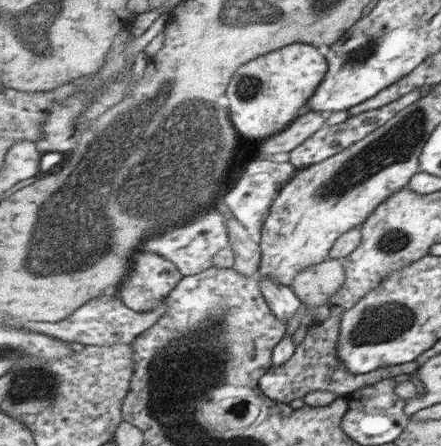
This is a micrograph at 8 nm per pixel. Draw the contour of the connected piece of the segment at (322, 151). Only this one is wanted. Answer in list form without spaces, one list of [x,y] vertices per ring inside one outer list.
[[[414,89],[414,91],[410,91],[410,93],[406,93],[406,95],[402,95],[400,99],[396,99],[396,101],[390,101],[388,105],[382,105],[380,109],[372,109],[372,111],[364,111],[364,113],[360,113],[360,115],[350,115],[346,121],[342,121],[342,123],[338,123],[338,125],[324,125],[322,129],[318,129],[314,135],[310,135],[302,145],[298,145],[296,149],[292,149],[288,155],[290,155],[290,159],[288,159],[288,163],[290,165],[294,165],[294,169],[298,171],[298,169],[306,169],[306,167],[310,167],[310,165],[316,165],[316,163],[322,163],[324,159],[330,159],[330,157],[334,157],[336,153],[340,153],[342,149],[346,149],[346,147],[350,147],[352,143],[356,143],[356,141],[360,141],[360,139],[364,139],[368,133],[372,133],[374,129],[378,129],[378,127],[382,127],[386,121],[390,121],[398,111],[402,111],[402,109],[406,109],[408,105],[412,105],[414,101],[418,101],[420,99],[420,93],[418,93],[420,89]]]

